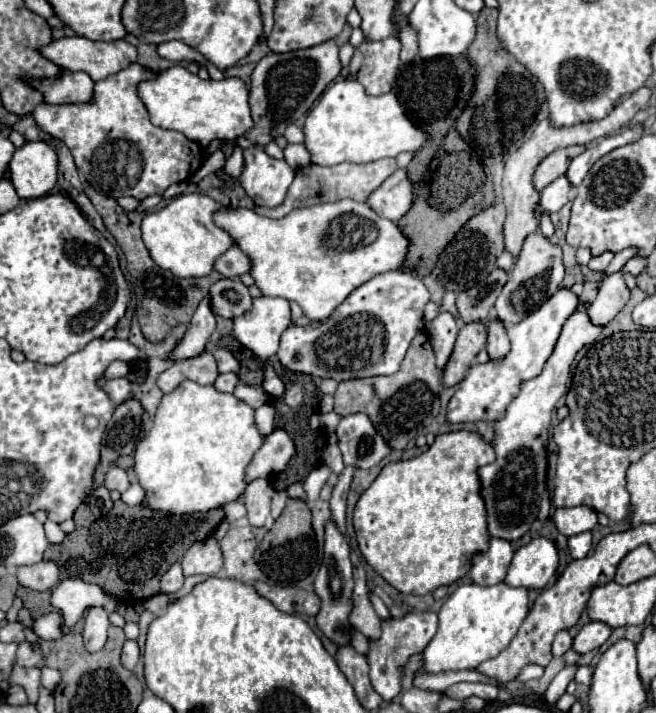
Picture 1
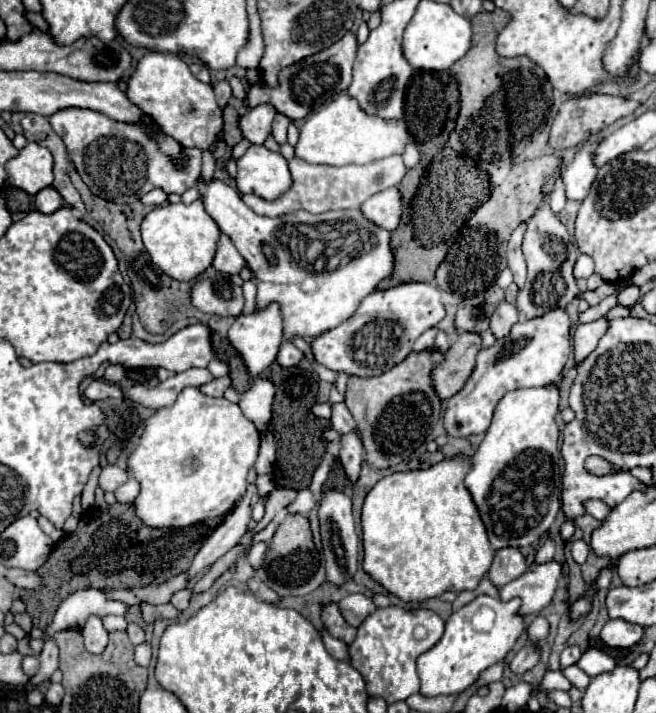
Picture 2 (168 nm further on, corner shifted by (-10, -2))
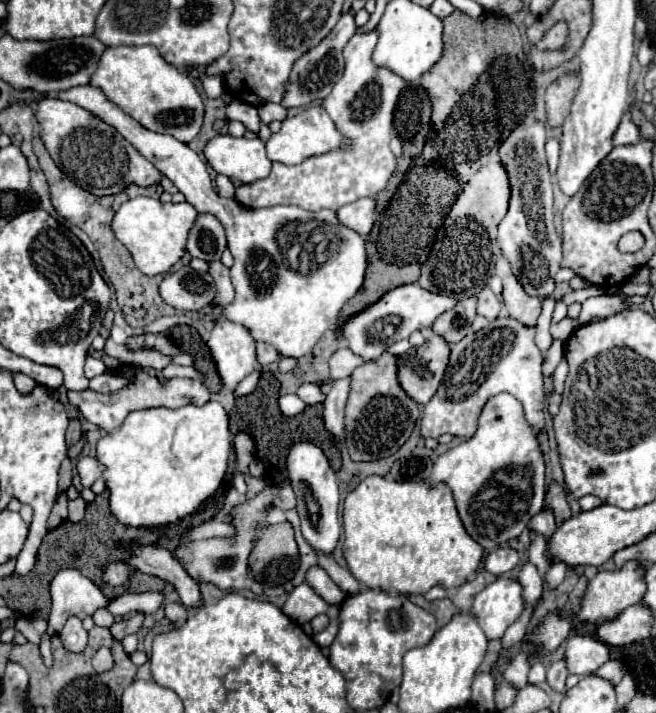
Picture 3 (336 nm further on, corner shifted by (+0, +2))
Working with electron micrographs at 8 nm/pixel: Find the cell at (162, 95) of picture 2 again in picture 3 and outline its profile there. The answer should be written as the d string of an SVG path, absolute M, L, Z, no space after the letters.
M152 45L106 47L88 85L102 89L108 101L116 103L116 107L136 119L142 127L172 135L182 143L192 141L202 127L204 103L194 83L186 77L184 71L166 63Z

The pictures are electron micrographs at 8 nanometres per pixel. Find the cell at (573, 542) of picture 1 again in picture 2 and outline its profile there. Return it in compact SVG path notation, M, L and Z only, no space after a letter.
M576 539L572 543L572 557L574 557L576 563L582 565L588 559L588 553L590 553L590 547L588 547L588 543L584 539Z

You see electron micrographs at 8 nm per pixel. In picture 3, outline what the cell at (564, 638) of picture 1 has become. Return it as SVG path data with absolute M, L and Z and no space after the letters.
M558 661L558 663L554 663L554 665L548 669L548 677L546 677L546 681L548 681L548 685L550 685L554 691L564 693L564 691L566 691L566 687L564 687L566 677L568 677L566 663L564 663L564 661Z

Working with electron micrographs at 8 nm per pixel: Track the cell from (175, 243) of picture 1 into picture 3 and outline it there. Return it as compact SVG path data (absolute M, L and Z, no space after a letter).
M134 197L120 205L112 219L112 233L130 251L140 273L154 277L164 275L184 255L188 233L198 213L190 203L162 203L152 197Z

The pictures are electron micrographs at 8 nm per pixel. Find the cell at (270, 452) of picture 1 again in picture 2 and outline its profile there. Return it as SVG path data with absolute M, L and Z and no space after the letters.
M248 485L246 497L234 507L234 511L228 513L226 521L208 537L208 541L200 547L198 555L194 557L188 575L194 577L196 573L200 573L204 567L212 565L218 557L222 557L228 549L232 549L242 535L248 531L248 523L252 519L252 507L258 503L258 491L256 485Z

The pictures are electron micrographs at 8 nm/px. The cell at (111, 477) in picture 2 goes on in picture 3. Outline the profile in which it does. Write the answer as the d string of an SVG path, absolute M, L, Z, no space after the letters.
M78 457L76 471L78 471L82 487L90 487L102 475L104 465L98 463L98 459L94 459L94 457Z

